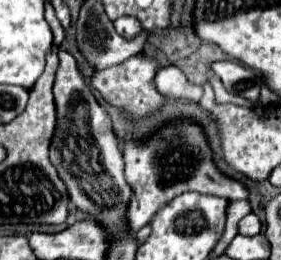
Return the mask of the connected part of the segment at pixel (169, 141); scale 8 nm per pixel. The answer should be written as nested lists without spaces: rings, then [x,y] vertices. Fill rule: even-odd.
[[[179,121],[163,129],[161,133],[151,137],[147,143],[127,141],[123,145],[123,159],[125,179],[129,181],[131,191],[133,191],[127,211],[131,233],[137,233],[143,225],[151,221],[157,209],[161,209],[165,203],[169,203],[171,199],[175,199],[177,195],[185,191],[215,195],[215,197],[223,197],[229,201],[247,199],[247,191],[243,183],[227,179],[215,169],[213,159],[211,159],[211,149],[203,137],[203,131],[189,121]]]

